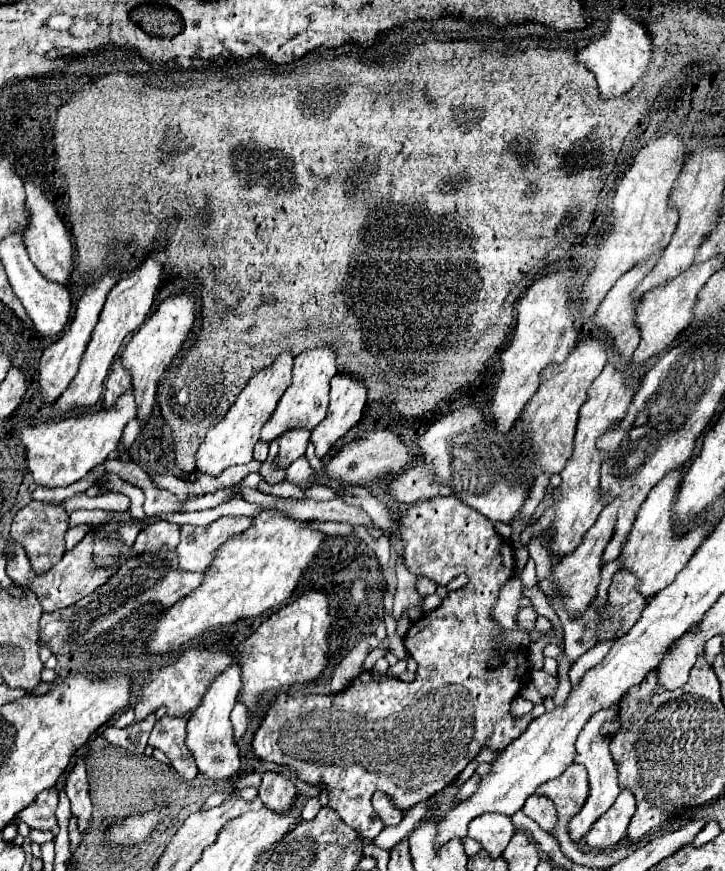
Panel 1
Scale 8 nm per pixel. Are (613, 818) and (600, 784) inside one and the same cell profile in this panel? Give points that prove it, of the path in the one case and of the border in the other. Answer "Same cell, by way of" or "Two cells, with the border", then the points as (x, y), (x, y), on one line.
Two cells, with the border (583, 842), (584, 837), (591, 831), (592, 825), (615, 803), (617, 796), (620, 794), (620, 789)

